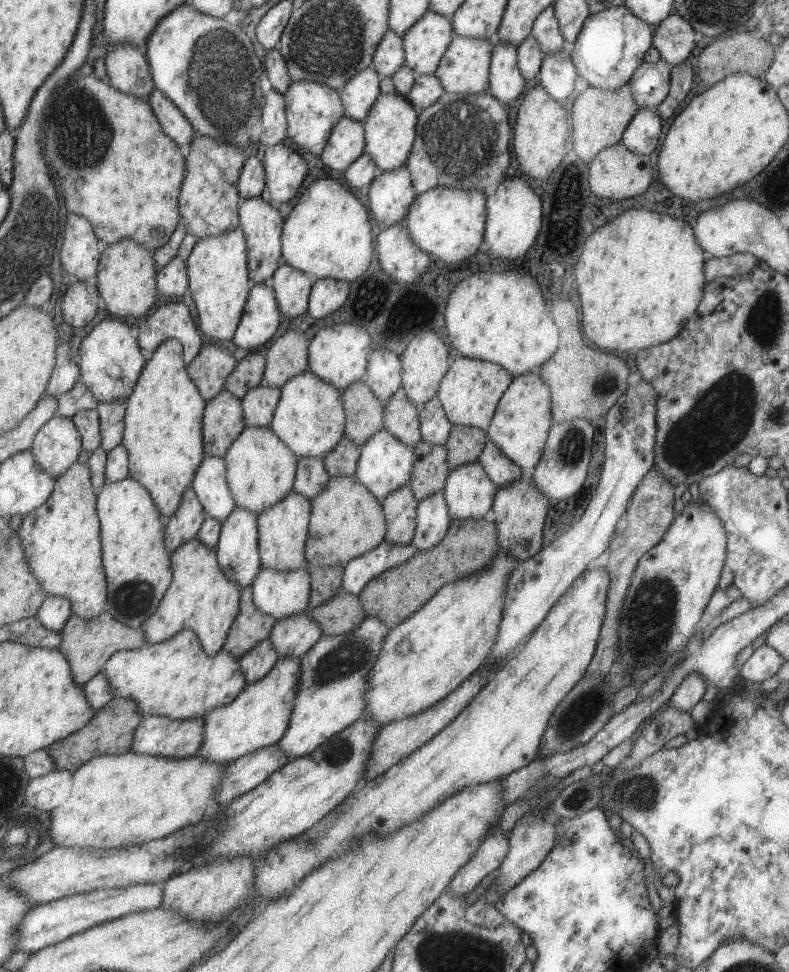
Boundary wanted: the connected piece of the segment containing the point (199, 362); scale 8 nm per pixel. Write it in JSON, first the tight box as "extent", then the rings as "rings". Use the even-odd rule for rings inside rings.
{"extent":[187,344,236,401],"rings":[[[203,344],[198,356],[187,364],[187,372],[202,398],[208,401],[225,389],[236,364],[235,356],[224,346]]]}

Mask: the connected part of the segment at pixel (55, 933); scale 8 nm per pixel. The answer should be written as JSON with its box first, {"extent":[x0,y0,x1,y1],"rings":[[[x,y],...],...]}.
{"extent":[15,883,163,954],"rings":[[[138,883],[122,888],[98,889],[36,905],[29,910],[19,924],[15,952],[23,950],[32,954],[96,925],[107,923],[130,913],[158,908],[163,904],[163,890],[161,884]]]}

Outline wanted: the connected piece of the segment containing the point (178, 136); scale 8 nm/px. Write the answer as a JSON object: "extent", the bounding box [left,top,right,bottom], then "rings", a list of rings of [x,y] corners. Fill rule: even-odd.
{"extent":[148,89,196,151],"rings":[[[154,89],[150,94],[148,102],[166,136],[170,136],[170,140],[174,140],[178,148],[187,151],[196,132],[186,116],[183,116],[172,100],[168,100],[168,96],[164,96],[158,89]]]}

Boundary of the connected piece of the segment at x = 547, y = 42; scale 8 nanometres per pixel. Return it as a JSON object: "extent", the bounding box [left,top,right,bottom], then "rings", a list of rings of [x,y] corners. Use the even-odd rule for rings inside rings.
{"extent":[532,6,566,56],"rings":[[[553,6],[546,8],[538,16],[533,25],[532,36],[534,36],[534,40],[538,40],[542,53],[546,56],[563,50],[564,41],[566,40],[560,33],[558,20],[554,16]]]}

